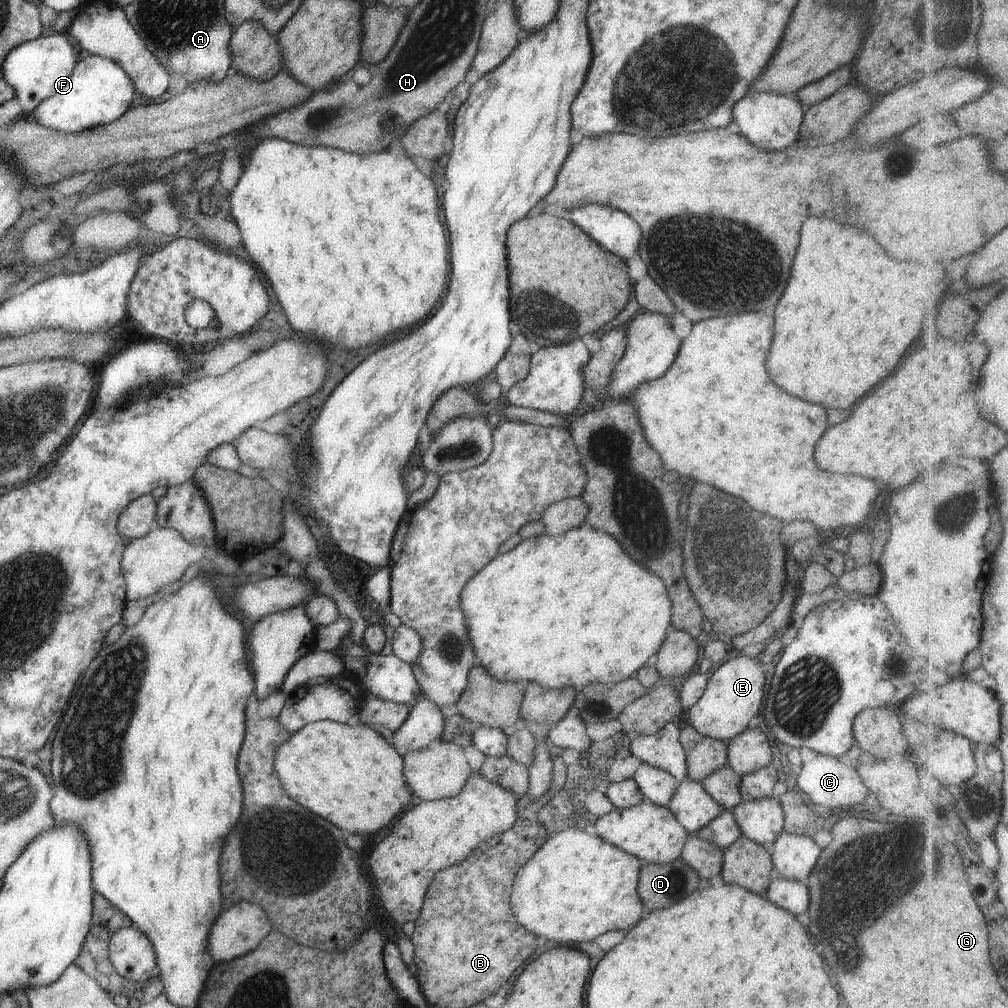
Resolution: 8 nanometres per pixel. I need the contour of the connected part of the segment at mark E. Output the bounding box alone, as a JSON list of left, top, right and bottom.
[687,654,765,743]

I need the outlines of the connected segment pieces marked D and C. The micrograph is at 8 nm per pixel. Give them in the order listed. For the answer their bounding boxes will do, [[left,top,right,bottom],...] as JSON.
[[637,857,699,912],[796,753,869,813]]

